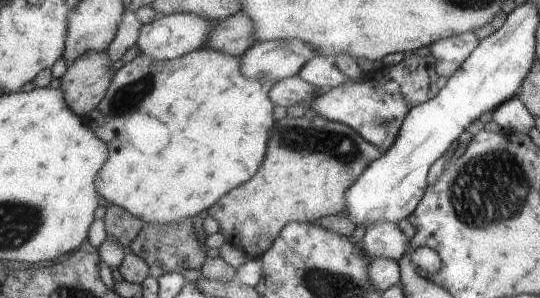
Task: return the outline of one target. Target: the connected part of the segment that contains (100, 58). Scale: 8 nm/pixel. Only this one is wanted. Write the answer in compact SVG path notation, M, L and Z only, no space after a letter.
M88 51L71 63L61 88L76 115L88 116L106 98L114 78L112 64L107 51Z

